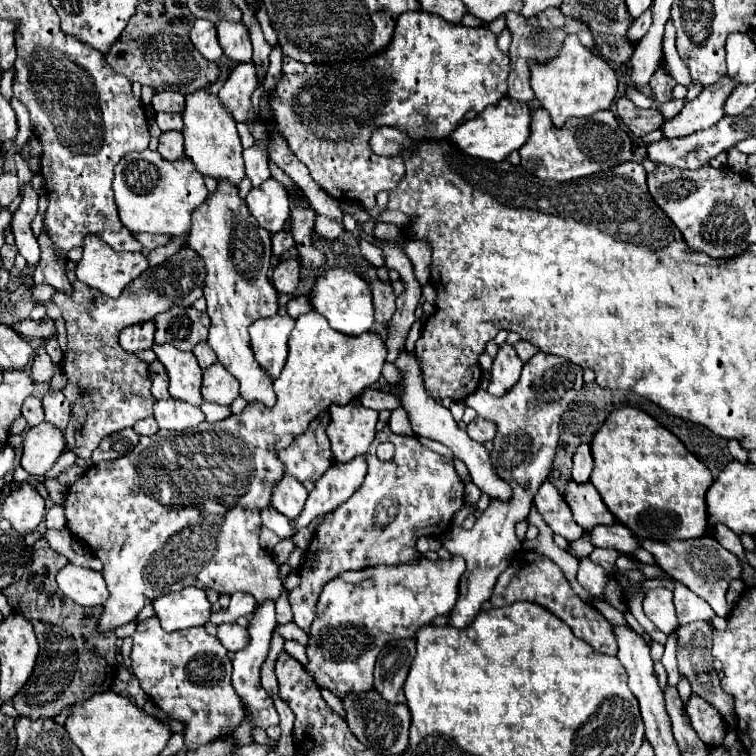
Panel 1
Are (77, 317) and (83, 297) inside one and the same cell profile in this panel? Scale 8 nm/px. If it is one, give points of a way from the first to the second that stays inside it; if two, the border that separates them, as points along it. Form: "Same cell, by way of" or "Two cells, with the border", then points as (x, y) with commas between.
Same cell, by way of (78, 307)

